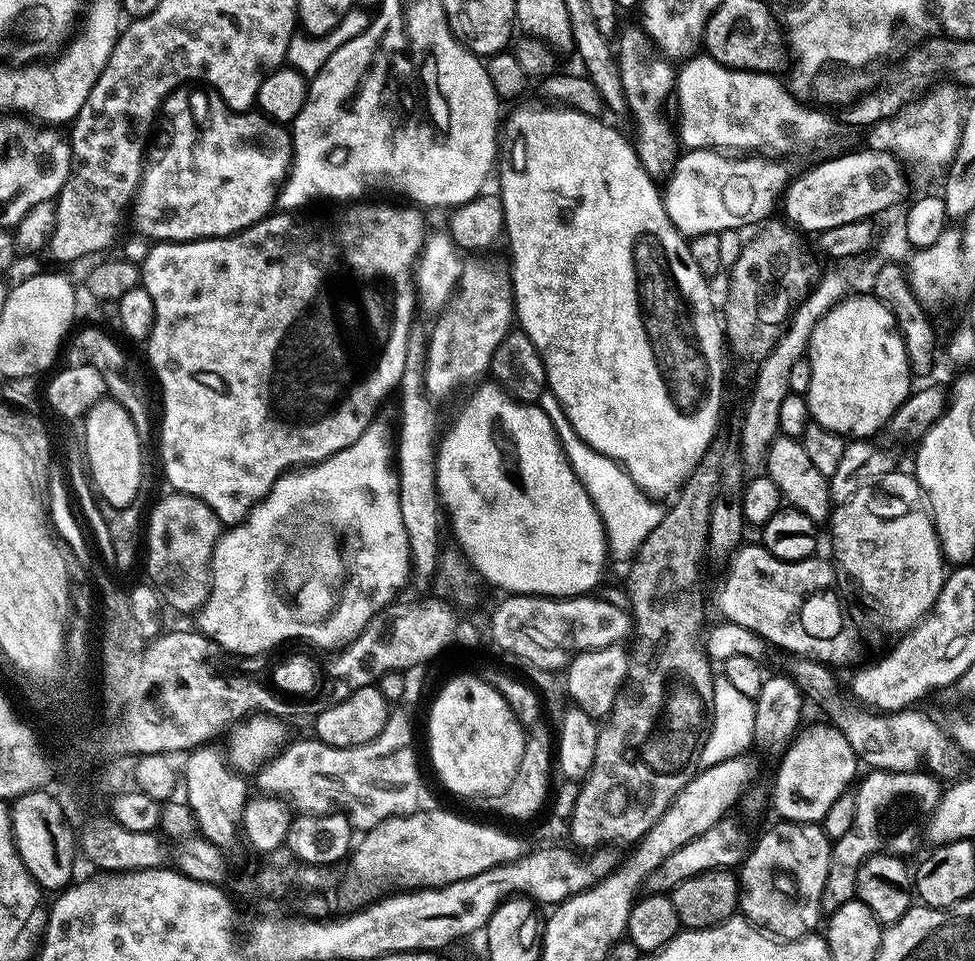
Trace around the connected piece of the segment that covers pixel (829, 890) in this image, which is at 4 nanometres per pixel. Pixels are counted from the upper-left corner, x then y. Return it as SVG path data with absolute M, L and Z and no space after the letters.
M924 770L914 772L869 771L864 781L859 781L860 788L855 789L856 809L854 810L854 826L842 834L832 845L829 874L826 875L825 886L820 898L820 911L831 914L856 895L856 875L860 863L875 852L885 851L888 835L892 828L901 828L904 833L900 840L908 844L916 836L916 827L931 816L932 809L940 800L942 784L937 777Z

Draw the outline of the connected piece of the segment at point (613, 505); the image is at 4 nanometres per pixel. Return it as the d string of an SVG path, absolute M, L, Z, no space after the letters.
M545 390L538 401L539 406L550 419L556 428L556 433L564 446L564 452L568 455L568 460L572 463L572 468L576 471L576 476L584 484L584 489L590 494L594 506L600 515L600 521L604 523L604 539L608 542L608 551L613 557L627 561L636 555L642 542L650 538L650 530L662 522L665 509L659 508L657 501L648 493L644 492L630 478L630 474L622 465L611 460L609 456L604 456L598 450L594 450L579 436L570 426L570 422L564 417L562 406L554 394Z

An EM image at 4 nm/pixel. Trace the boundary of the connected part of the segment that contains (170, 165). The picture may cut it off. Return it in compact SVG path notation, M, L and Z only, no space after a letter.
M192 92L189 96L173 94L164 101L162 115L158 120L158 131L147 149L144 166L140 174L140 184L136 187L136 195L130 205L130 220L136 223L136 228L144 236L149 236L152 242L183 242L185 240L207 240L214 236L233 236L251 224L257 224L273 211L278 200L280 185L288 179L293 164L293 137L285 125L277 124L275 120L256 110L238 112L233 110L221 96L204 92Z

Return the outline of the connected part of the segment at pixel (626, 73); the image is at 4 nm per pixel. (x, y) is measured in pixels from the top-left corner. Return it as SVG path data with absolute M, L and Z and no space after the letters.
M636 26L622 32L619 33L620 45L616 44L614 51L620 65L628 111L636 124L634 147L642 166L652 175L653 180L664 182L672 175L676 161L682 155L677 129L664 113L664 107L670 104L676 91L677 69L671 59L661 55L652 39L644 33L643 27Z

